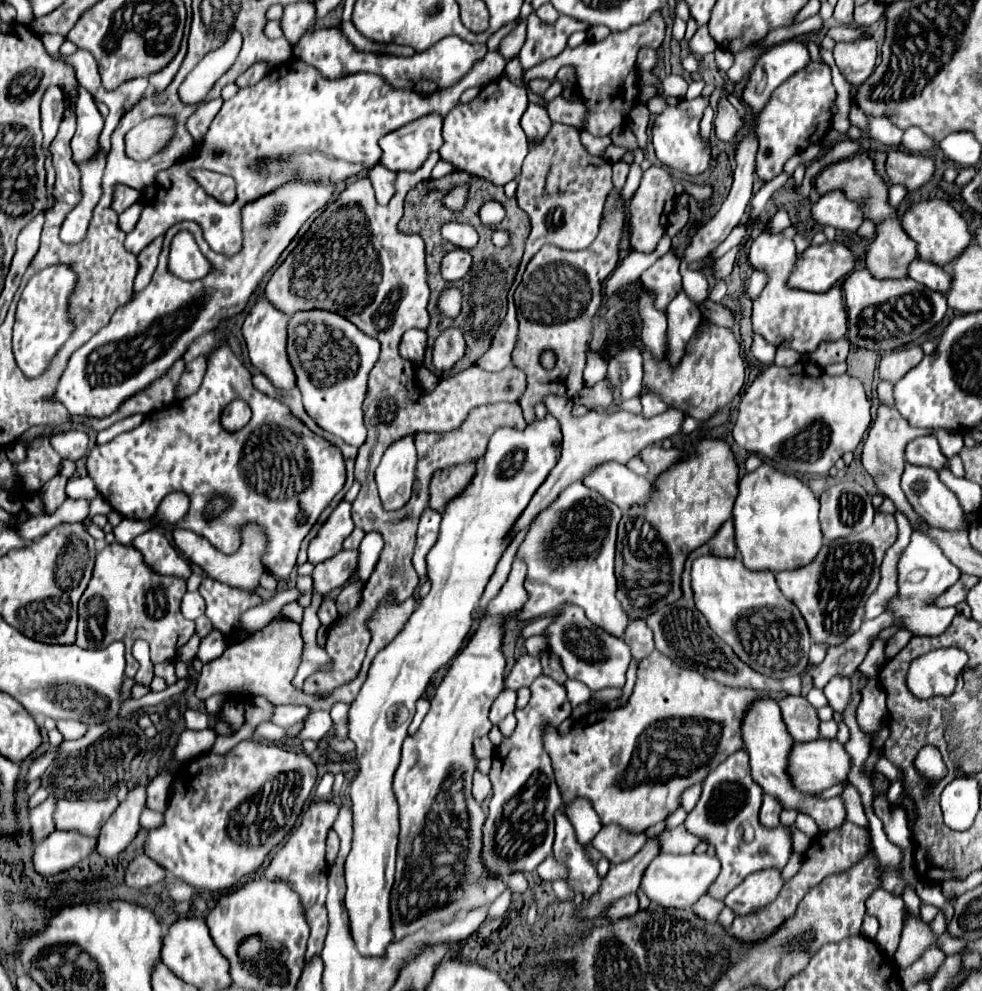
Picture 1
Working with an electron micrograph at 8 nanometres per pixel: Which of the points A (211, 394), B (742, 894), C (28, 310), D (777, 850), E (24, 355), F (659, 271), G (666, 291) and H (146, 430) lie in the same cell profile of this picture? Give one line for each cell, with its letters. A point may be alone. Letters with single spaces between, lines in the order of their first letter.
A H
B
C E
D
F G

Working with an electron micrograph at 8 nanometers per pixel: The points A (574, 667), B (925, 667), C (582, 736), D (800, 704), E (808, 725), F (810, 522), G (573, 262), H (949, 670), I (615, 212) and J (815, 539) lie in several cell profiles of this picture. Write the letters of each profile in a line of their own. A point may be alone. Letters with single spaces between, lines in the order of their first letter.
A
B H
C
D E
F J
G I

